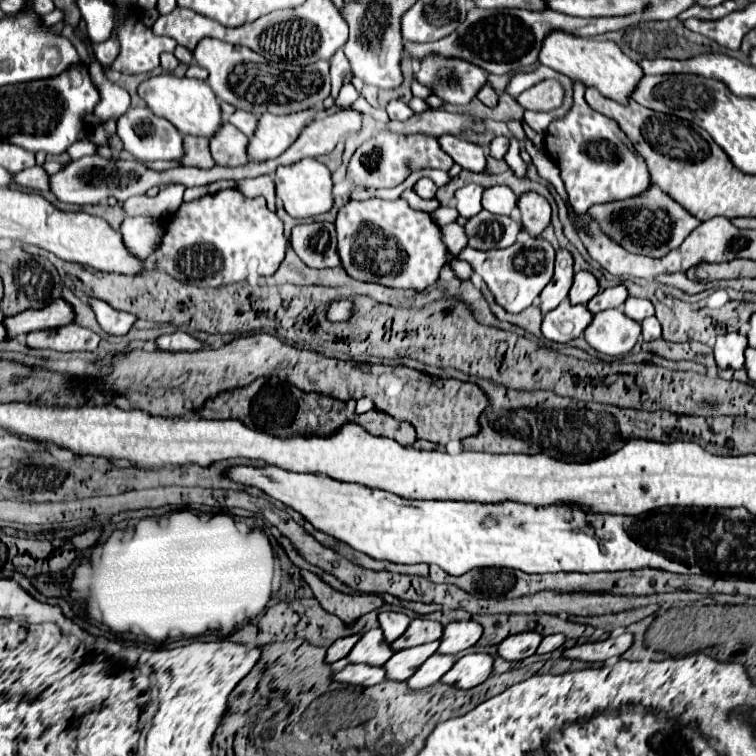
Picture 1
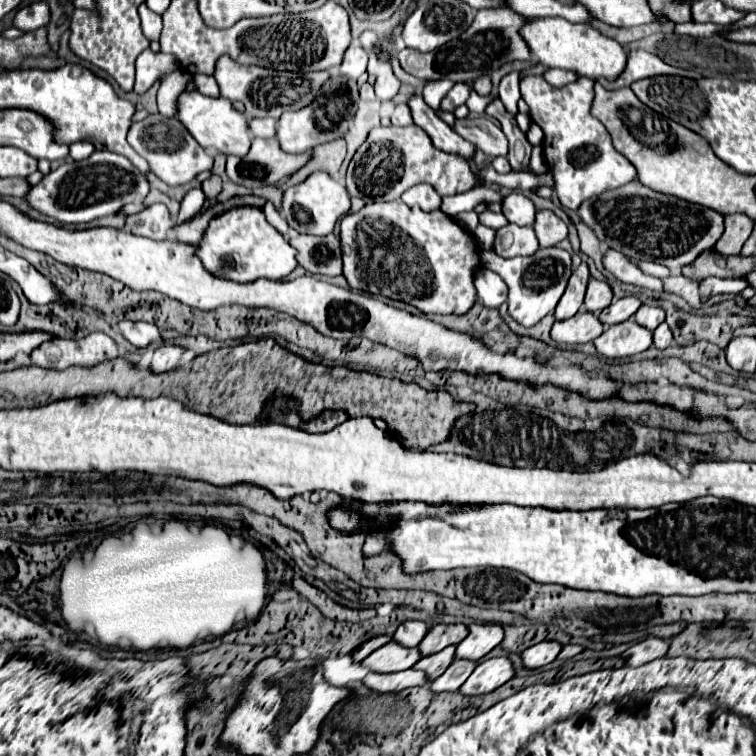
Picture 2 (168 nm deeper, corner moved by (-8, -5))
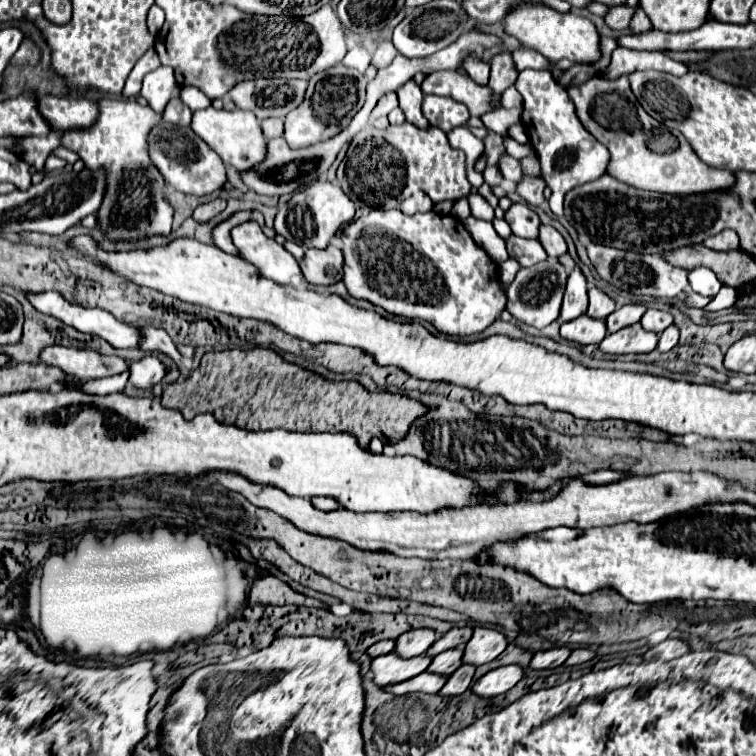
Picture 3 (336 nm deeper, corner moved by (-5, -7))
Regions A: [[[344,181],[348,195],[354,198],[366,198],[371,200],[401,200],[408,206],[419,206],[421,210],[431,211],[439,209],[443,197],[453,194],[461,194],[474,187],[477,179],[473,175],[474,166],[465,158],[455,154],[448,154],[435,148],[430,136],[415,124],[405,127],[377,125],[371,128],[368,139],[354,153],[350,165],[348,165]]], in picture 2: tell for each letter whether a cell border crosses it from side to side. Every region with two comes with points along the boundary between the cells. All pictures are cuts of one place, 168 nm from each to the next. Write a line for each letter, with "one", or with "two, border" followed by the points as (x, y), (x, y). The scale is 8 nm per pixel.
A: two, border (402, 195), (409, 187), (424, 182), (431, 185), (442, 197)

